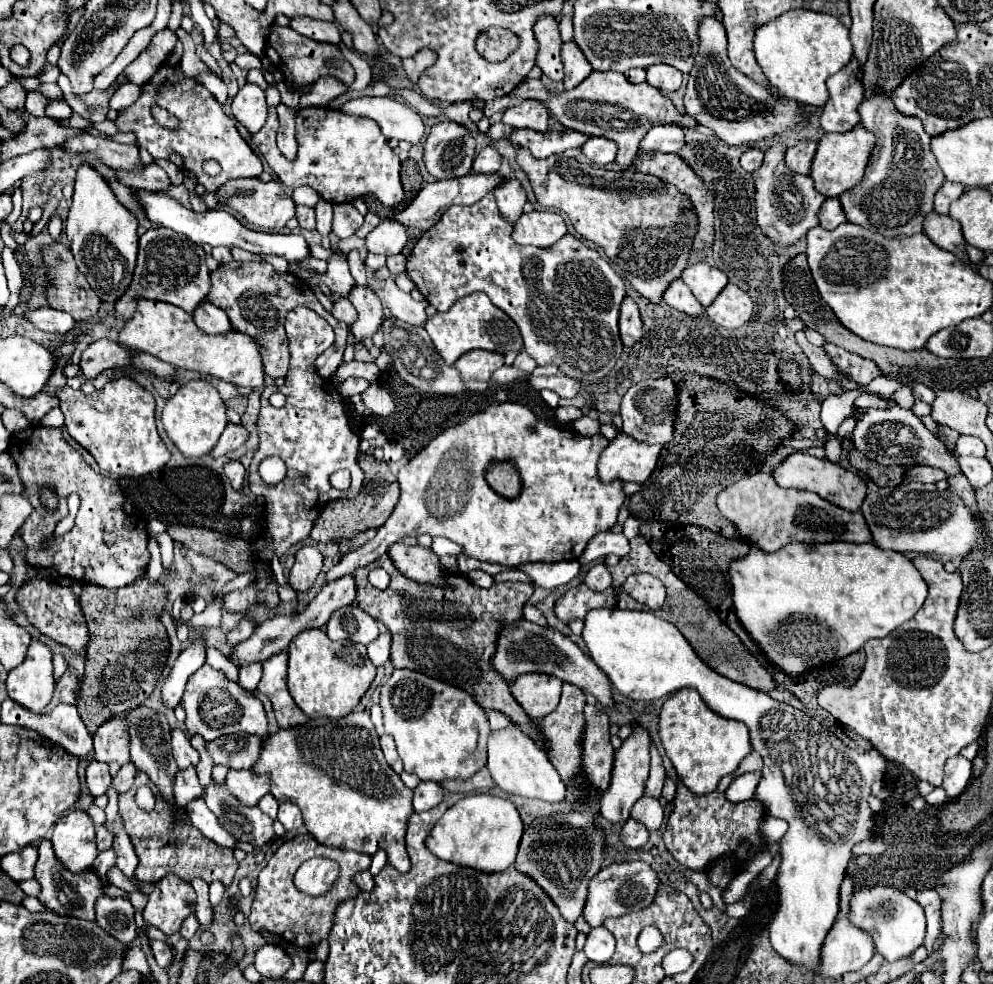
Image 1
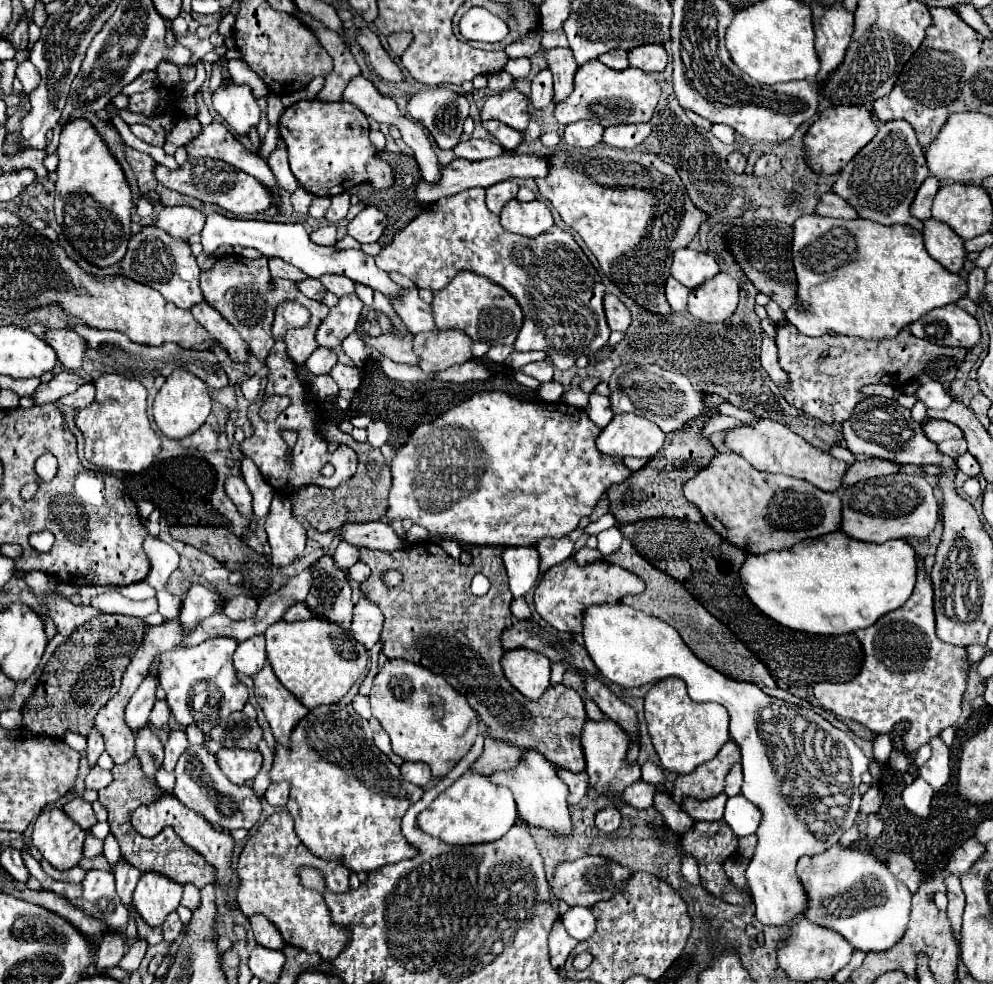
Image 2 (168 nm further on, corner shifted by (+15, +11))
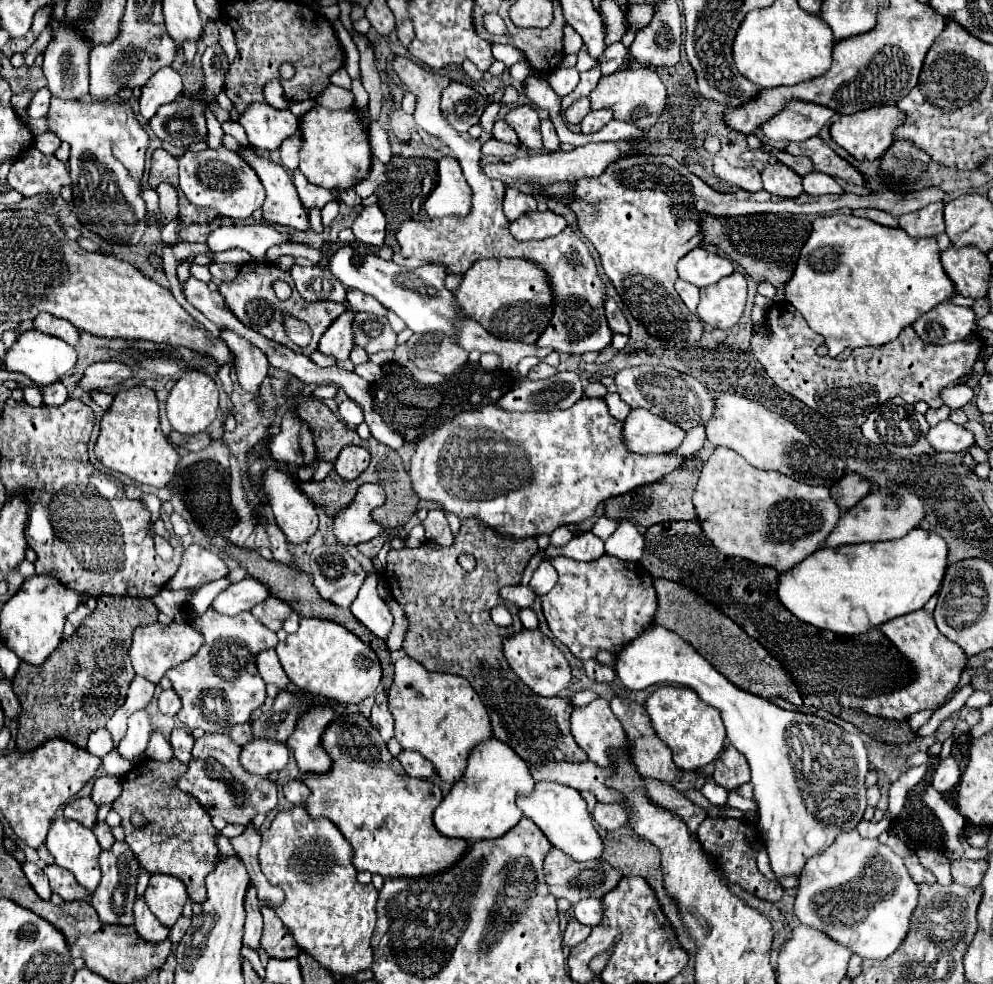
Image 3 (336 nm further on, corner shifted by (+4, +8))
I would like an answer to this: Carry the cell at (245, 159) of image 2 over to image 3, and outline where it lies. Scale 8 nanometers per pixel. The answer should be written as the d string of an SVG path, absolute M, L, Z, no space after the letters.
M239 146L237 154L257 172L265 186L267 198L263 204L263 218L271 224L307 230L307 210L303 208L303 204L299 204L295 184L291 182L287 170L281 164L259 156L251 146Z

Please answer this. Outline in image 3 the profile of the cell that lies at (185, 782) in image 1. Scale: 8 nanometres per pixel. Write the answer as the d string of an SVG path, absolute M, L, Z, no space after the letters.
M175 728L171 732L171 746L173 746L173 752L175 752L175 758L181 760L183 764L189 762L191 758L191 748L195 744L195 738L189 730L185 728Z

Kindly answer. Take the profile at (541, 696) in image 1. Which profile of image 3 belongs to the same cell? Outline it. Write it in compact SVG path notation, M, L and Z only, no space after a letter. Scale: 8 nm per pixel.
M523 630L523 632L515 634L515 638L505 640L503 654L505 654L505 660L509 662L509 666L513 668L513 672L539 696L553 698L553 696L561 694L571 680L569 662L561 654L561 650L539 630Z

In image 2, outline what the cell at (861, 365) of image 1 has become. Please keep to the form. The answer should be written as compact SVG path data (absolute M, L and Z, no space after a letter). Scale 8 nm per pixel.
M788 319L776 325L776 345L780 367L788 375L788 387L782 389L784 399L796 409L828 425L840 425L852 415L858 401L866 399L862 395L862 389L866 385L884 383L892 387L902 387L904 383L920 377L928 361L950 357L956 363L962 363L968 353L960 347L940 347L928 339L918 339L910 333L910 329L902 329L896 337L884 339L882 343L866 343L862 339L844 335L808 337L796 331Z

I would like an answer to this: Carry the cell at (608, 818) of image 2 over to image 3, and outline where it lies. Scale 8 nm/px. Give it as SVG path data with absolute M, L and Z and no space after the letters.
M597 804L593 810L593 820L607 832L619 830L627 824L627 812L621 804Z

